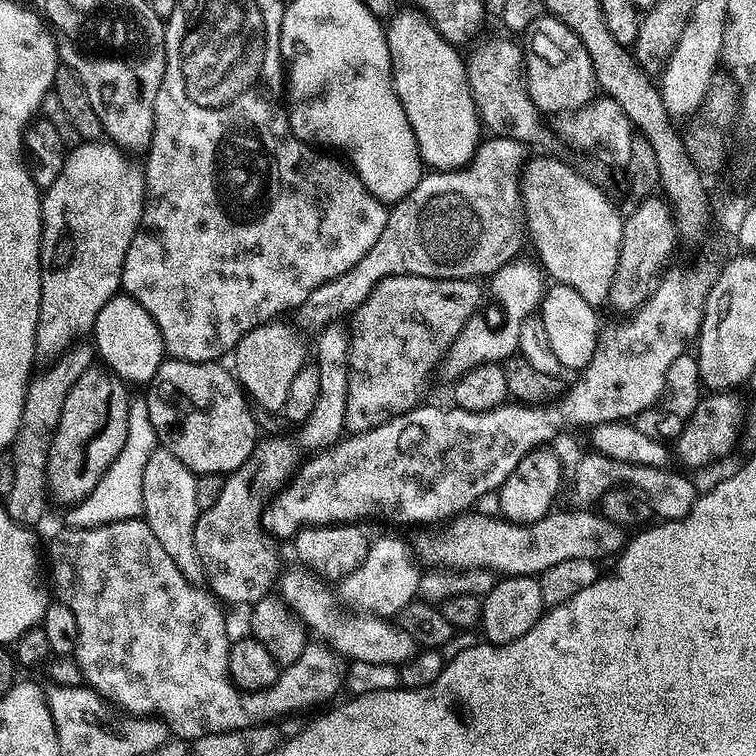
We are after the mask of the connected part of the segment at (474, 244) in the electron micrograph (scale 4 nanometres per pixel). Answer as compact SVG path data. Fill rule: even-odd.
M492 136L491 138L481 139L479 147L476 148L476 157L472 163L463 170L454 172L437 172L435 170L429 171L429 176L421 175L416 181L414 190L410 190L406 194L406 198L395 201L394 207L389 211L388 221L382 230L382 234L378 234L378 242L374 242L374 246L366 254L366 258L362 258L362 262L358 262L350 270L346 270L346 274L342 274L337 280L326 282L322 286L318 286L318 290L314 290L314 294L310 294L306 311L308 316L314 323L319 326L327 326L333 322L341 319L340 315L351 314L356 311L363 300L368 299L368 296L379 286L379 284L386 278L391 276L421 276L422 278L430 278L431 280L471 280L473 278L481 278L480 276L491 277L500 267L506 263L510 263L523 250L522 244L526 242L527 235L527 221L524 218L523 201L520 196L520 180L522 171L525 169L528 154L527 145L520 140L506 138L505 136Z

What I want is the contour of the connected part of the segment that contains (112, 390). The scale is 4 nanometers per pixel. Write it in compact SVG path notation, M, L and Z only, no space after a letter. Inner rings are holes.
M93 366L86 370L86 374L82 374L82 378L78 378L78 382L74 382L74 390L66 394L66 406L62 406L62 418L50 446L50 458L46 462L48 491L55 499L57 496L64 506L71 506L89 496L98 486L98 482L104 479L108 467L120 457L128 433L130 399L128 400L127 391L129 389L125 382L115 373L104 366Z

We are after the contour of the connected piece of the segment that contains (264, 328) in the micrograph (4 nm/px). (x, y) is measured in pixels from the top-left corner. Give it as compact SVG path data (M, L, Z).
M284 322L263 324L250 330L250 334L238 341L230 356L234 375L250 397L251 403L257 409L265 408L266 411L276 414L283 413L286 394L310 356L309 349L308 352L304 349L303 338L290 325L280 323Z

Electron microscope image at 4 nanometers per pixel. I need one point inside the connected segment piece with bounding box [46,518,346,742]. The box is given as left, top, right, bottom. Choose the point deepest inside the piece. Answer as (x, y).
(148, 639)

